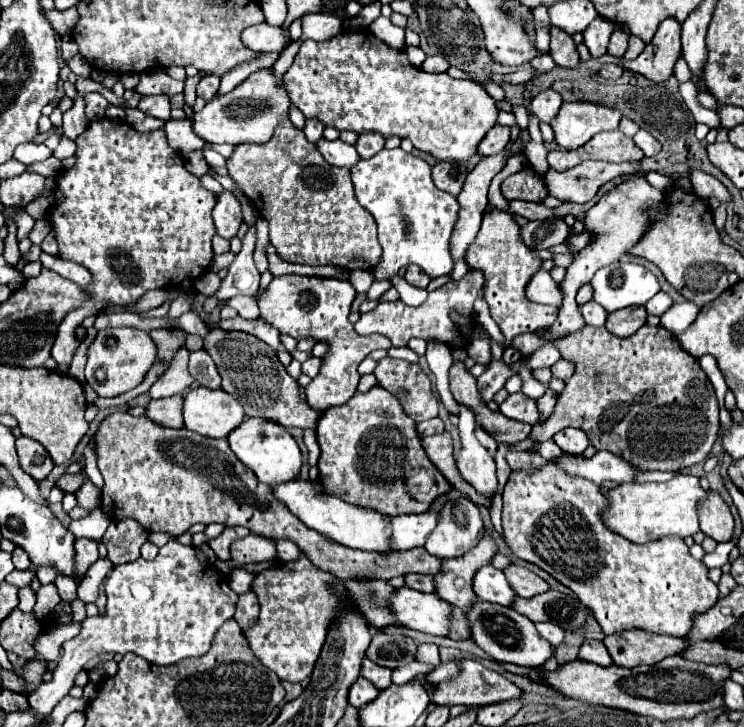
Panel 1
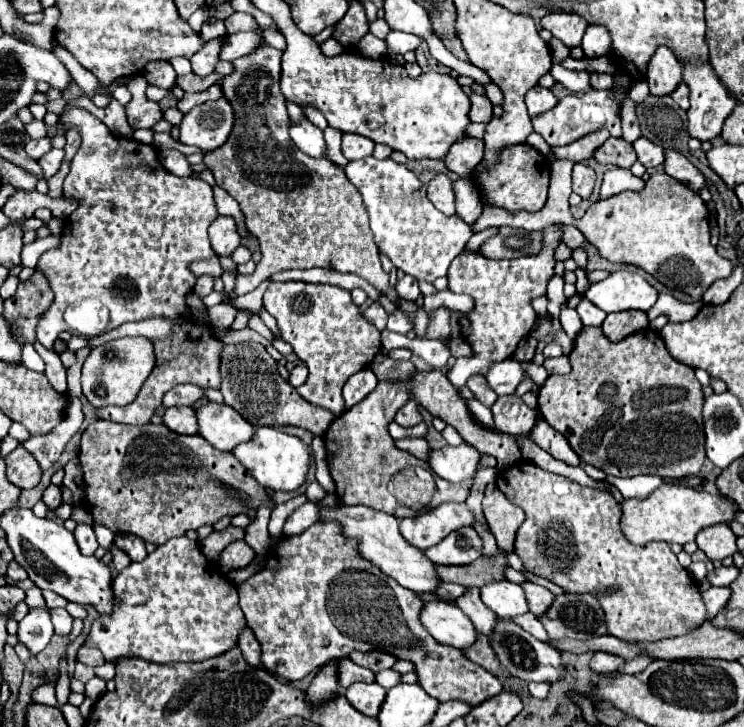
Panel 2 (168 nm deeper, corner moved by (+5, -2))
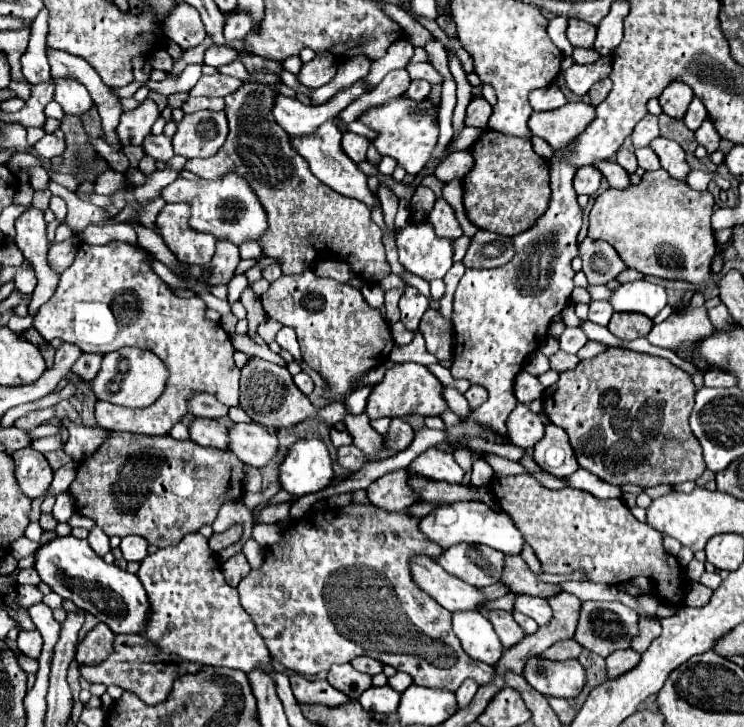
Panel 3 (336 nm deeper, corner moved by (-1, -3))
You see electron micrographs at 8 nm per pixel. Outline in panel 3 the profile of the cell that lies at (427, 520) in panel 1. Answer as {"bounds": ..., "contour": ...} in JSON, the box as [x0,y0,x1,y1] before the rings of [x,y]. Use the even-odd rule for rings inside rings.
{"bounds":[418,501,524,555],"contour":[[[478,501],[440,505],[440,507],[432,509],[430,515],[422,517],[418,527],[432,543],[436,543],[442,549],[448,549],[452,545],[466,541],[466,543],[484,543],[502,553],[518,555],[522,549],[522,543],[524,543],[524,537],[518,531],[518,527],[514,527],[512,519],[508,519],[502,513],[494,513],[494,509],[490,509],[486,503],[478,503]]]}

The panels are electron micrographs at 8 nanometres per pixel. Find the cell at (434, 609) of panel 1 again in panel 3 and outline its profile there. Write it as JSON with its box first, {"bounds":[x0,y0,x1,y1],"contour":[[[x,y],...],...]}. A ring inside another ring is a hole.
{"bounds":[452,611,502,665],"contour":[[[478,611],[452,613],[452,629],[462,643],[462,649],[478,661],[494,665],[502,657],[502,643],[496,637],[490,621]]]}

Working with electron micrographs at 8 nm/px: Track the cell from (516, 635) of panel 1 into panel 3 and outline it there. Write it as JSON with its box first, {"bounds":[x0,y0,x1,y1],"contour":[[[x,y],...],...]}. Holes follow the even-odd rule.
{"bounds":[522,655,586,699],"contour":[[[530,655],[522,675],[538,693],[564,699],[576,697],[586,683],[584,669],[576,659],[550,661],[542,655]]]}

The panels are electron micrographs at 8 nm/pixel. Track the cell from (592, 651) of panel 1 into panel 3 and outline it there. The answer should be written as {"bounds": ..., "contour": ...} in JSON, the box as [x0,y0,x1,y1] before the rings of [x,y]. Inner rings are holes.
{"bounds":[606,649,638,679],"contour":[[[622,649],[622,651],[614,651],[606,657],[606,669],[608,669],[608,677],[614,679],[622,673],[626,673],[628,669],[632,669],[638,661],[638,653],[632,649]]]}

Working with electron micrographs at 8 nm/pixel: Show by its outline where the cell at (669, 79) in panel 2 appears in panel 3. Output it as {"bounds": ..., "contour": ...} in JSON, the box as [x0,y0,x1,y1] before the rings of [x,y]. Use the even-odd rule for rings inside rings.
{"bounds":[658,81,694,117],"contour":[[[670,81],[658,99],[660,99],[660,107],[666,115],[684,117],[692,95],[694,95],[692,89],[688,85],[684,85],[682,81]]]}

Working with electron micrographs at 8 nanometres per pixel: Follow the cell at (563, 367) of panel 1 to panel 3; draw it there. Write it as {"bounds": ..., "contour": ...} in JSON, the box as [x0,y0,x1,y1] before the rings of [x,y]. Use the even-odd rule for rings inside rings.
{"bounds":[550,353,578,373],"contour":[[[554,353],[550,357],[550,369],[562,373],[562,371],[570,371],[578,365],[578,357],[576,355],[568,355],[568,353]]]}

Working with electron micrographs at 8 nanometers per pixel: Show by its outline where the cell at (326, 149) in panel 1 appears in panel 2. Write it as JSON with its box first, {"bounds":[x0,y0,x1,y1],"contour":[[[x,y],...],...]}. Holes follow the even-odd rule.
{"bounds":[290,118,326,158],"contour":[[[302,118],[300,122],[292,122],[290,120],[290,138],[292,142],[308,156],[314,158],[322,158],[326,152],[326,144],[324,144],[324,136],[322,130],[316,128],[310,120]]]}

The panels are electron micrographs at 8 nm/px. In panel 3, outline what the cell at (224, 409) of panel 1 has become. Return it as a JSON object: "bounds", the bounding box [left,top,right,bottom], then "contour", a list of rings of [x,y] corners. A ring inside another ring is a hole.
{"bounds":[228,423,278,467],"contour":[[[234,423],[228,429],[228,449],[250,467],[264,467],[278,449],[278,439],[258,423]]]}

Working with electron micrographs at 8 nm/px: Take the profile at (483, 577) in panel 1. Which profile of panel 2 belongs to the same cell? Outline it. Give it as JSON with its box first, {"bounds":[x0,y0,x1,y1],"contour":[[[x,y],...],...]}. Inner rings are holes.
{"bounds":[480,580,528,618],"contour":[[[508,580],[486,584],[484,588],[480,588],[480,596],[482,602],[500,618],[514,618],[528,612],[528,602],[522,588]]]}

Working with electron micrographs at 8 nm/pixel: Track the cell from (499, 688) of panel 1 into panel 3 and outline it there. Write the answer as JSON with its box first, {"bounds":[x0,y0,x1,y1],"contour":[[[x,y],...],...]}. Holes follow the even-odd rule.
{"bounds":[238,505,494,691],"contour":[[[374,505],[326,509],[296,521],[292,529],[282,533],[278,543],[266,549],[262,567],[252,569],[238,585],[240,603],[252,617],[270,657],[300,675],[318,675],[334,663],[350,663],[358,655],[368,655],[412,675],[414,683],[430,689],[456,691],[466,679],[474,679],[478,685],[492,683],[494,667],[466,657],[458,645],[450,629],[450,611],[412,583],[408,559],[420,549],[430,557],[442,555],[438,545],[430,545],[422,537],[418,519],[408,517],[404,511],[392,513]]]}

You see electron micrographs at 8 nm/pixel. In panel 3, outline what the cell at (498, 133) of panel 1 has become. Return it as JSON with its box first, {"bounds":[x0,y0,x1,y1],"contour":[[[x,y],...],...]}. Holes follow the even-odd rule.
{"bounds":[434,149,474,183],"contour":[[[464,149],[464,151],[456,151],[456,153],[450,153],[434,171],[434,175],[444,181],[444,183],[450,183],[452,179],[462,179],[466,177],[466,173],[470,173],[470,169],[474,167],[474,157],[470,153],[470,149]]]}

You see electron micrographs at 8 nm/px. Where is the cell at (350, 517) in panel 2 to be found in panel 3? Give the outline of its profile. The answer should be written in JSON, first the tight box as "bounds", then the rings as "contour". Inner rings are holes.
{"bounds":[410,553,484,611],"contour":[[[422,553],[412,555],[410,573],[412,581],[448,611],[478,609],[478,605],[484,603],[484,597],[478,593],[476,587],[446,573],[434,557],[426,557]]]}

